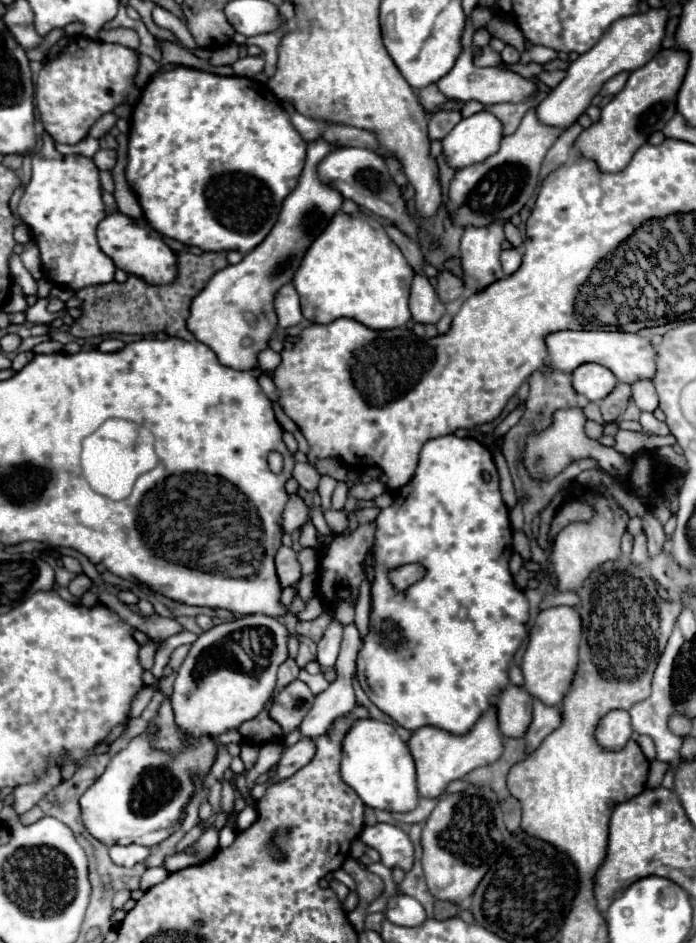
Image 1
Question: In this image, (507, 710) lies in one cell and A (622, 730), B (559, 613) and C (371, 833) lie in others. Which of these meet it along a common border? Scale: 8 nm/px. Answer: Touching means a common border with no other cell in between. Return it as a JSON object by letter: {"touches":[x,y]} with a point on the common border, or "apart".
{"A":"apart","B":{"touches":[528,692]},"C":"apart"}

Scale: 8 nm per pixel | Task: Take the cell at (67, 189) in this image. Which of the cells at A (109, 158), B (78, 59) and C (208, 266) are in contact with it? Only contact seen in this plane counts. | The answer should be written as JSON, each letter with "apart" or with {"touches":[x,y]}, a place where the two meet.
{"A":{"touches":[95,164]},"B":{"touches":[50,136]},"C":{"touches":[94,285]}}

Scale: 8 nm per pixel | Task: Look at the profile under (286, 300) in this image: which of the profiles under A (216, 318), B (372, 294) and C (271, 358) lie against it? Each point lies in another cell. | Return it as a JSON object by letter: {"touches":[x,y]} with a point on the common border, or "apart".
{"A":{"touches":[274,305]},"B":{"touches":[299,301]},"C":"apart"}

